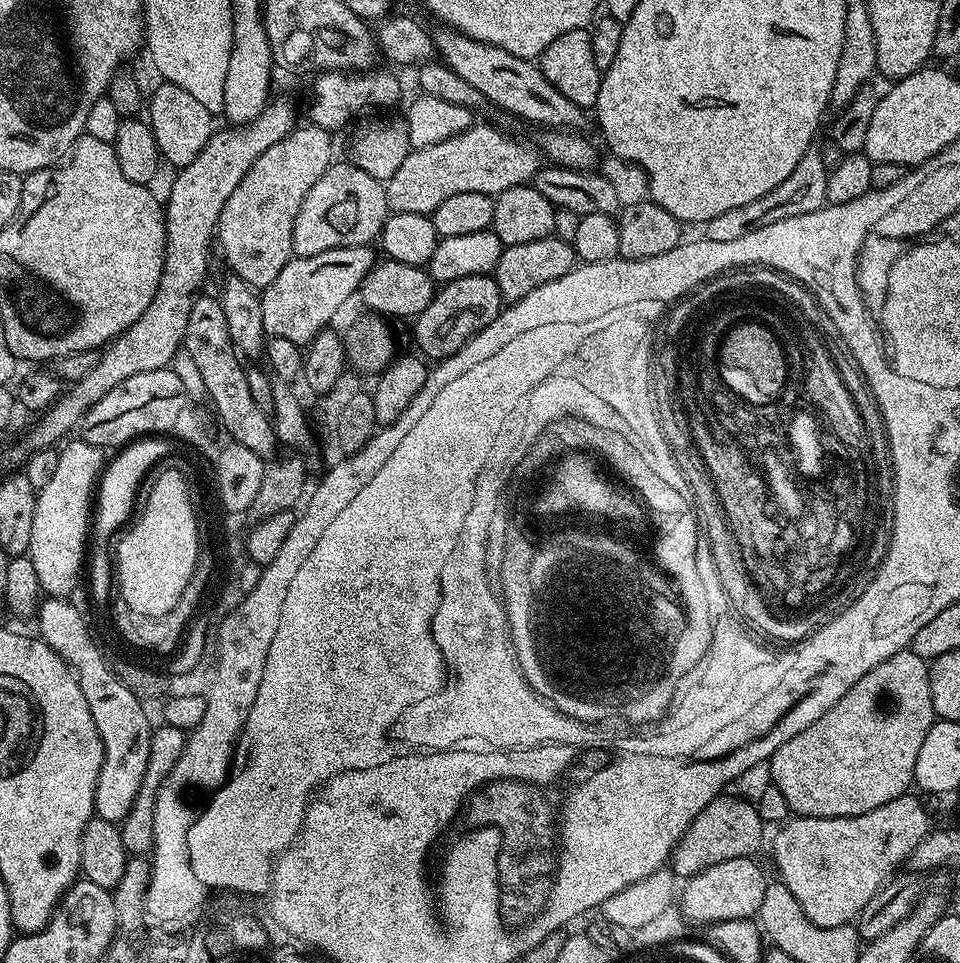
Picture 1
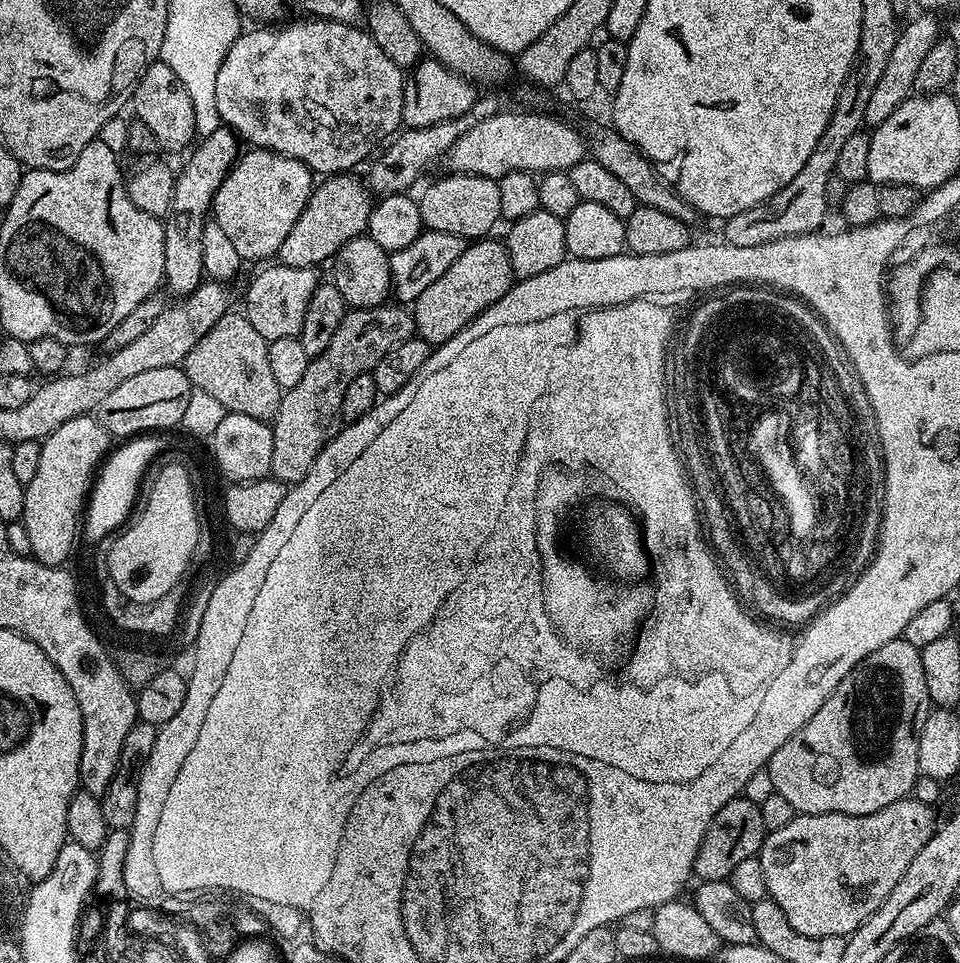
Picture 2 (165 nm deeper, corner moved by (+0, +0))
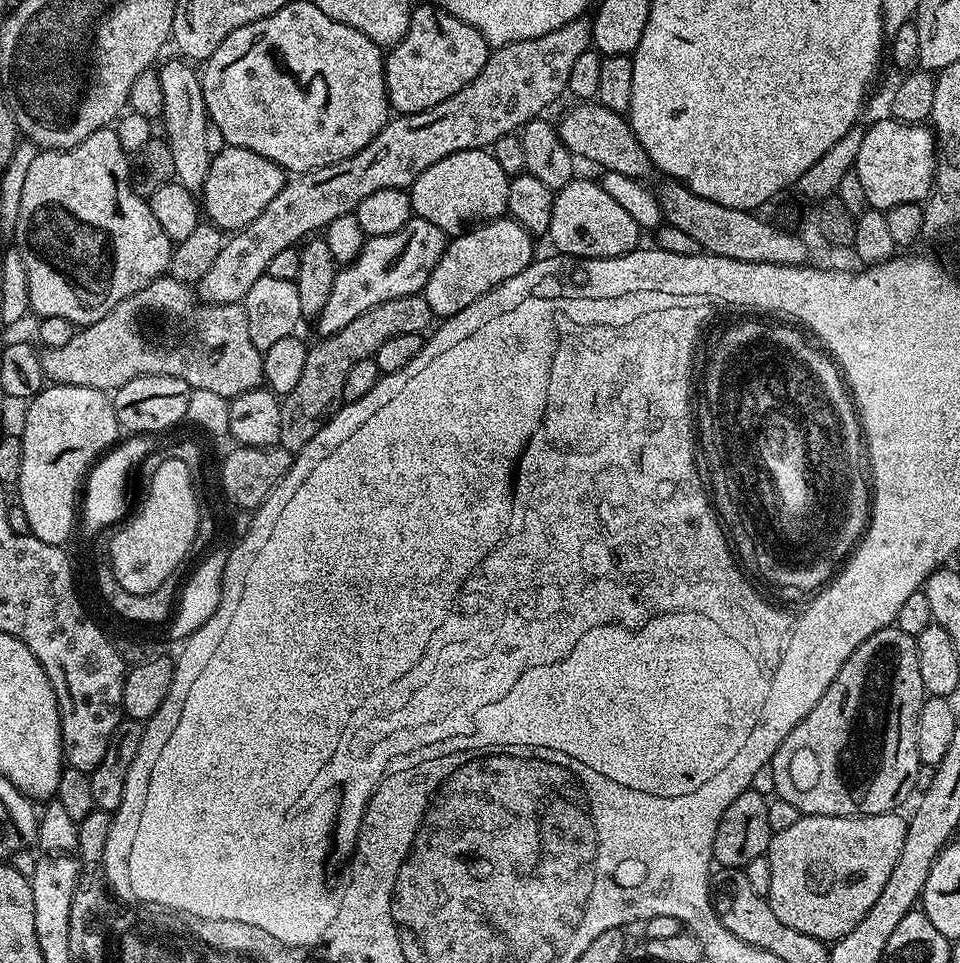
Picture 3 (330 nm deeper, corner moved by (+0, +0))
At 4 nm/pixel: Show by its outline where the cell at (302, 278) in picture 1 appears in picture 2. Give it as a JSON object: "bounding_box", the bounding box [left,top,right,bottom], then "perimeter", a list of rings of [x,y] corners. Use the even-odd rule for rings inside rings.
{"bounding_box":[242,262,318,341],"perimeter":[[[279,262],[261,268],[264,269],[249,282],[242,305],[250,326],[254,326],[254,330],[258,330],[258,334],[262,334],[262,338],[267,341],[299,336],[306,318],[306,306],[310,306],[310,298],[318,283],[317,269],[286,266]]]}

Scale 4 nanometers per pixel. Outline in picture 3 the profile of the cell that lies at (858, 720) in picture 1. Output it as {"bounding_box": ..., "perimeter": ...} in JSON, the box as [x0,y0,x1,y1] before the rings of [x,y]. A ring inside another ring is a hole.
{"bounding_box":[774,626,926,816],"perimeter":[[[895,626],[883,628],[858,646],[838,670],[834,682],[825,684],[818,706],[786,734],[774,754],[775,795],[790,802],[806,816],[869,816],[897,811],[900,803],[916,792],[920,755],[918,754],[918,718],[926,693],[918,670],[916,637]]]}

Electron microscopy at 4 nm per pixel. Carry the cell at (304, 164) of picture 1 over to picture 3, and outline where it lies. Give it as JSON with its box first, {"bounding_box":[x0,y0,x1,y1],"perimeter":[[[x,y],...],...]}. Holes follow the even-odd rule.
{"bounding_box":[202,146,286,234],"perimeter":[[[227,146],[221,149],[221,152],[213,155],[210,170],[206,174],[202,189],[202,212],[217,228],[232,234],[254,222],[254,218],[258,218],[258,214],[270,206],[278,190],[282,190],[286,173],[274,162],[262,158],[262,154]]]}

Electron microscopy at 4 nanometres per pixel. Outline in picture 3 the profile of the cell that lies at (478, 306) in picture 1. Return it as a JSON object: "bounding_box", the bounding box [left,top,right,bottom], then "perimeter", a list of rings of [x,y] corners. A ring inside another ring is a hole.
{"bounding_box":[422,218,534,318],"perimeter":[[[511,218],[490,220],[453,235],[422,293],[433,317],[447,318],[458,314],[466,310],[470,302],[485,296],[491,288],[514,278],[514,274],[522,274],[534,259],[532,243],[532,233]]]}

